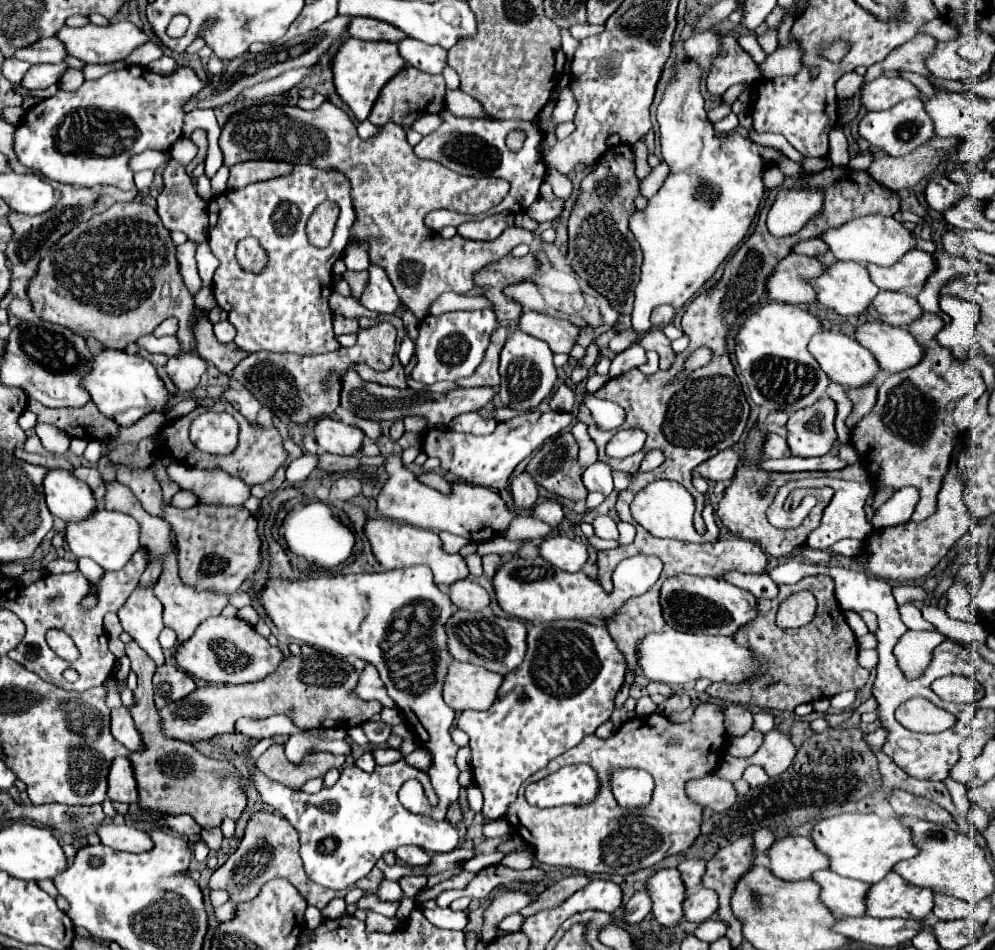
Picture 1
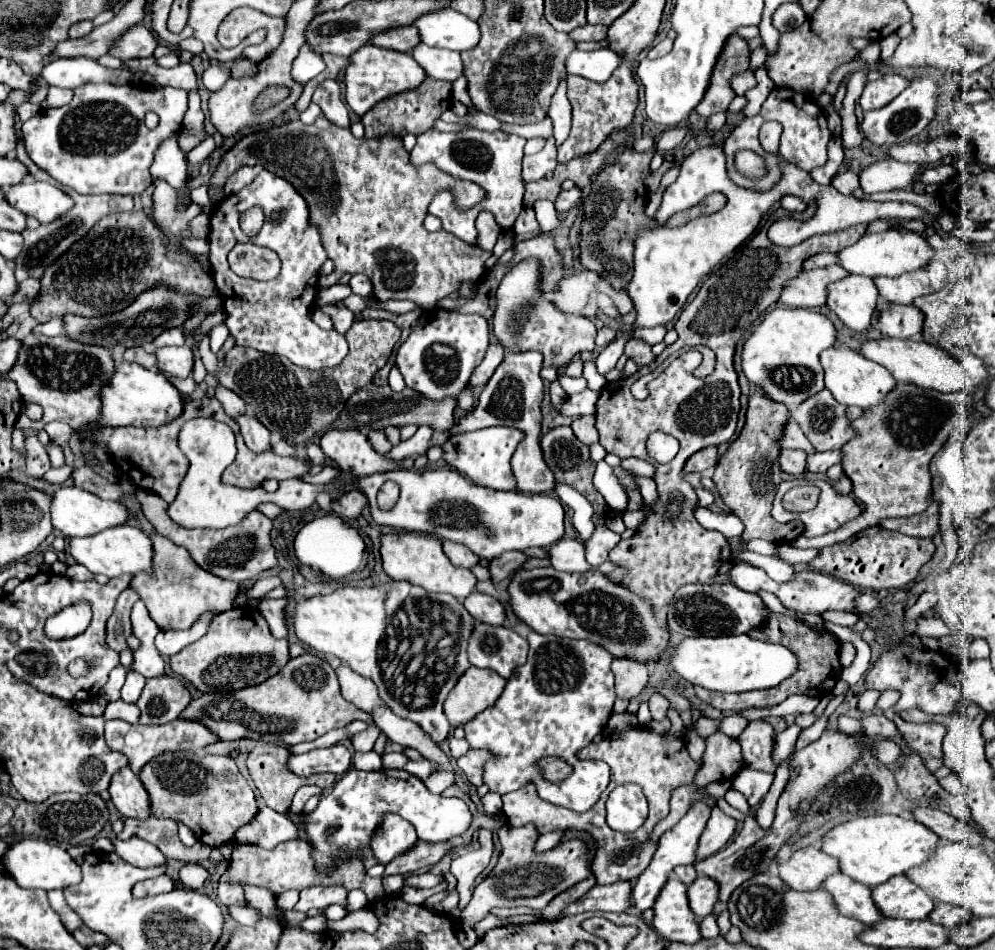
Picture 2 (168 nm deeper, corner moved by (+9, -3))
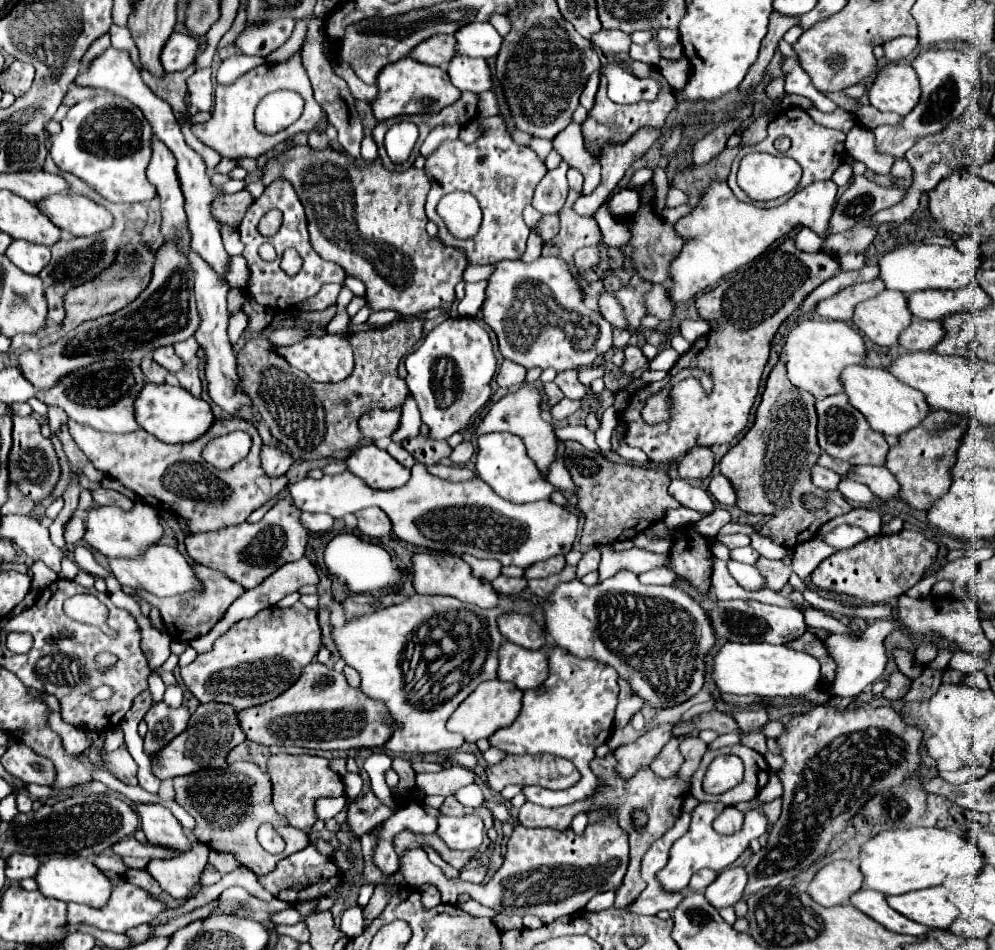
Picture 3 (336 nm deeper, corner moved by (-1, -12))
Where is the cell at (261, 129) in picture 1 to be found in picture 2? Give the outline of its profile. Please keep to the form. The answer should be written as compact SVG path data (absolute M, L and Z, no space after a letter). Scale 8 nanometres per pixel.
M319 117L313 125L303 125L301 121L283 123L271 129L259 129L255 133L243 135L219 161L217 169L211 175L209 189L219 189L225 185L227 177L243 167L243 165L263 165L267 171L281 175L307 199L311 207L311 223L319 225L323 235L323 247L327 247L329 259L335 263L335 275L343 275L345 271L365 273L373 283L375 299L409 299L425 309L433 309L439 299L457 293L463 283L475 283L485 273L485 261L493 255L491 251L483 251L473 247L451 233L427 233L423 229L423 219L427 215L427 207L431 199L439 191L451 191L455 197L455 205L463 211L481 203L487 193L475 183L457 179L441 171L435 163L425 163L421 167L413 167L409 161L409 153L401 143L399 135L383 135L375 139L357 139L351 129L333 125L325 117Z

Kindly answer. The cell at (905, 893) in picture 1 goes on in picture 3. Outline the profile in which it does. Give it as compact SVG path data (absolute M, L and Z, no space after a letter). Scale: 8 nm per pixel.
M925 888L907 892L901 896L889 896L889 906L893 906L903 916L917 920L931 928L949 928L959 916L957 906L951 902L947 888Z

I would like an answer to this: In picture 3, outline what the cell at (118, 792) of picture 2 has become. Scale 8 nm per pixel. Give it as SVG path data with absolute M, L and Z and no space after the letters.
M137 804L137 814L151 844L177 852L191 850L191 840L185 836L179 820L167 808L159 804Z

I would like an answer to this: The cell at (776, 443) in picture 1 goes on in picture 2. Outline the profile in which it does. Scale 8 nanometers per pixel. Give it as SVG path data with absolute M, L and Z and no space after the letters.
M781 449L779 465L785 473L801 475L801 473L805 473L805 457L807 457L807 453L801 449Z

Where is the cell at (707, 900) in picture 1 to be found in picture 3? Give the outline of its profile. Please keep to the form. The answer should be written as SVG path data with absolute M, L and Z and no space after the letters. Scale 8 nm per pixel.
M731 866L725 868L717 880L707 888L705 896L715 908L733 906L743 898L743 890L747 886L747 870L745 866Z

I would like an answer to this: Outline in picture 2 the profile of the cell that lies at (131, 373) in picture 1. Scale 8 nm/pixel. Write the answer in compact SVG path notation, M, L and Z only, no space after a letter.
M119 363L115 365L115 373L111 381L101 389L101 417L91 423L83 423L77 433L81 435L83 443L93 445L97 441L99 429L105 427L123 427L123 425L137 425L137 427L159 427L163 423L173 421L179 417L183 409L183 397L179 391L165 379L163 373L149 371L137 363Z

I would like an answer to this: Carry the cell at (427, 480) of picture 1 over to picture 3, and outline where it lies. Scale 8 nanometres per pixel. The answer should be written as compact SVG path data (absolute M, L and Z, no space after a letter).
M365 444L357 448L347 460L347 470L375 490L401 488L411 478L409 468L401 466L393 456L389 456L375 444Z

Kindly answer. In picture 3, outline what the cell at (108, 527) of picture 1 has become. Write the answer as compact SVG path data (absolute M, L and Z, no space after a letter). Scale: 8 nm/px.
M155 544L149 548L149 552L141 560L109 560L109 566L115 574L115 578L123 586L131 588L141 588L147 590L155 596L175 596L175 594L185 594L185 592L203 592L205 586L193 572L193 566L187 562L187 558L173 546L165 544Z

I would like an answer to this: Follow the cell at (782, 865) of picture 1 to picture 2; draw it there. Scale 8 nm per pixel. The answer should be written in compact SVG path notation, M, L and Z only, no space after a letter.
M813 845L795 851L787 861L779 863L779 877L795 891L819 889L823 879L837 871L835 859Z

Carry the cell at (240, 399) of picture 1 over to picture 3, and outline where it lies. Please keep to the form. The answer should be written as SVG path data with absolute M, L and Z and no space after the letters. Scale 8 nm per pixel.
M263 446L263 452L261 452L261 466L265 470L267 476L271 478L279 478L283 476L289 466L291 466L291 458L281 454L279 450L275 450L273 446Z

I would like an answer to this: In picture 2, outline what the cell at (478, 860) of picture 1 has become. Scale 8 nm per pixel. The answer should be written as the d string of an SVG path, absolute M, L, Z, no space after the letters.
M557 830L540 836L538 841L536 842L535 850L537 852L543 852L555 847L561 841L563 835L563 831Z

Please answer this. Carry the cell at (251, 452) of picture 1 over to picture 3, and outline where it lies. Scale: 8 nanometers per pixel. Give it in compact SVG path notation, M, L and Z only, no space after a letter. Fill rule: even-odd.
M217 418L213 428L201 436L201 440L195 440L193 444L165 444L157 440L155 436L149 436L145 430L131 432L131 436L113 436L105 432L97 432L93 428L87 428L83 424L77 424L75 420L69 420L69 432L77 446L83 450L83 454L93 462L97 470L101 470L107 476L113 476L119 480L125 488L139 494L143 500L147 500L149 506L153 506L159 512L175 512L183 516L189 524L189 532L213 532L219 528L235 526L247 520L247 516L261 508L265 502L269 502L275 494L279 494L287 486L287 478L281 476L277 480L267 478L259 454L261 454L261 436L259 432L245 424L243 420L233 418ZM231 430L243 430L253 438L253 446L241 462L237 462L229 470L217 470L215 466L207 464L201 458L201 452L205 444L215 440L217 436L225 436Z

